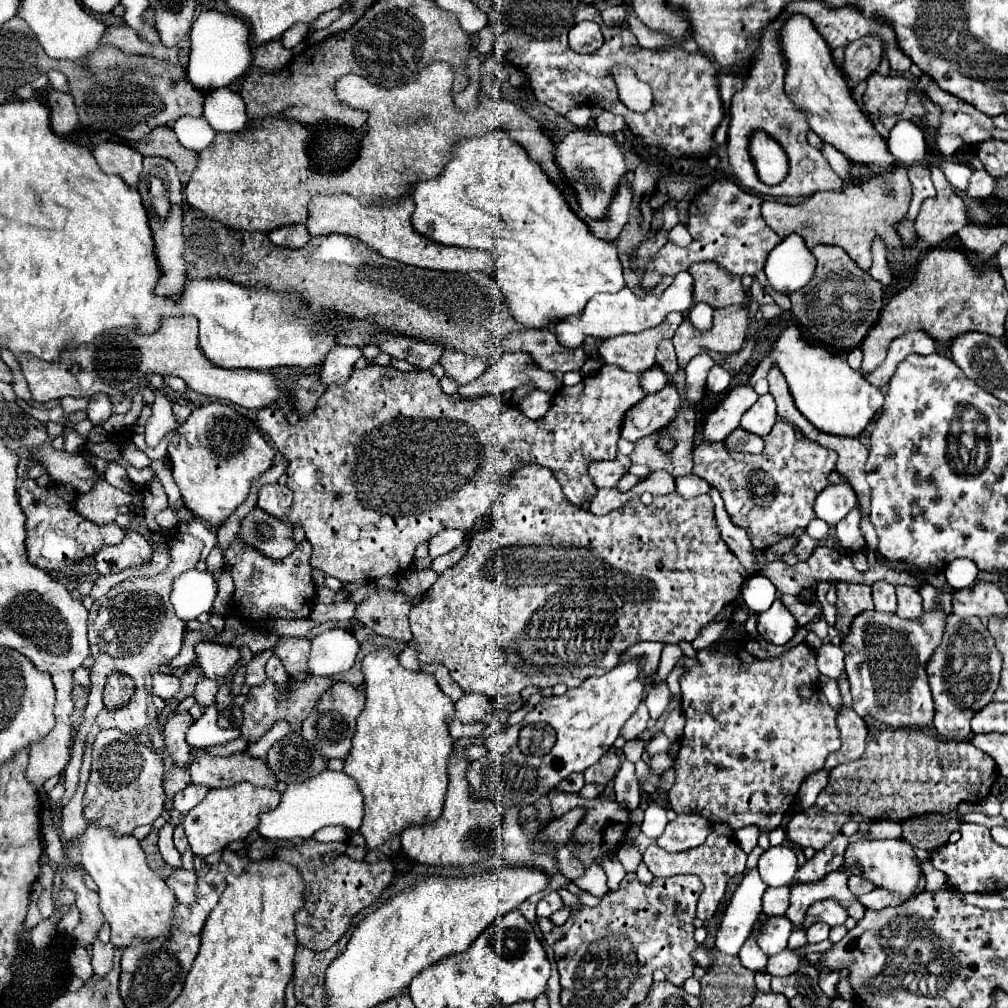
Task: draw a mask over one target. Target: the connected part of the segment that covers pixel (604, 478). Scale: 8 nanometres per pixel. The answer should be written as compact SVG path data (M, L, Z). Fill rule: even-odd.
M597 461L589 469L589 475L597 487L615 487L619 477L623 477L625 473L627 469L619 461L607 461L607 463Z

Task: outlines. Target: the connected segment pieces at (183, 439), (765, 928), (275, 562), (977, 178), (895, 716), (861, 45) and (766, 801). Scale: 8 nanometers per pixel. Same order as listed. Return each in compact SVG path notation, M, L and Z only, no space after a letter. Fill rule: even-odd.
M209 403L195 407L177 429L169 443L169 459L185 507L203 519L209 529L219 529L247 499L251 481L273 465L275 451L261 437L251 419L241 417L229 405Z
M767 917L753 935L761 951L765 955L773 955L787 947L787 939L791 931L793 931L793 925L791 921L787 921L787 917Z
M235 537L233 543L225 549L223 559L225 567L229 569L235 581L233 601L237 605L239 615L247 623L259 623L259 627L263 629L271 627L277 619L307 619L309 609L315 605L315 591L317 591L311 579L309 553L311 545L305 539L295 547L293 555L285 559L271 559L265 557L255 547L241 541L239 537Z
M979 169L979 171L973 171L971 185L965 193L971 199L983 199L983 197L989 197L995 191L995 187L997 187L997 179L991 177L985 169Z
M935 607L929 613L923 613L919 621L903 621L897 615L883 615L879 611L867 611L855 617L851 623L851 633L847 633L845 641L841 643L845 651L845 669L851 683L851 695L853 695L853 709L857 715L875 717L877 721L887 723L893 729L901 727L925 727L933 721L933 699L927 683L925 663L929 661L935 645L941 641L943 625L945 625L945 613L941 607Z
M863 37L863 41L855 41L845 49L841 71L847 75L849 83L859 85L871 73L875 73L879 63L881 63L881 39Z
M727 629L723 633L723 641L707 647L707 649L701 649L697 653L697 659L691 659L691 657L685 657L681 659L677 665L683 665L687 667L687 673L681 677L681 709L683 709L683 715L685 715L685 729L683 729L683 737L681 737L681 749L679 749L679 755L677 755L677 765L675 765L675 785L671 787L671 791L667 793L667 799L669 799L669 805L675 813L691 813L695 811L697 815L705 817L711 825L715 823L723 823L723 825L729 825L733 831L741 829L741 827L747 827L747 825L755 825L761 833L769 833L773 829L779 827L783 815L789 811L789 805L797 799L797 791L801 787L801 783L815 771L823 769L825 765L825 759L829 753L835 753L841 749L841 739L839 739L839 729L835 725L835 709L827 703L823 691L817 687L817 677L819 677L819 671L817 671L817 665L815 665L815 651L811 647L807 647L805 643L793 647L791 651L783 653L781 657L777 659L755 659L751 657L743 645L737 645L731 641L731 629ZM801 683L807 683L813 687L813 697L809 701L801 701L799 695L797 695L797 687Z

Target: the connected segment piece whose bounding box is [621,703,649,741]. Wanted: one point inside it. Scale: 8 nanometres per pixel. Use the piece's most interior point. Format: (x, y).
(636, 725)

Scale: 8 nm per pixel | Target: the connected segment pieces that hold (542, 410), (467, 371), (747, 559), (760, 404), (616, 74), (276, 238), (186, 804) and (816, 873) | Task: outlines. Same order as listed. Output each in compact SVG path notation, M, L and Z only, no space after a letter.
M531 391L517 403L517 409L533 421L543 419L549 407L551 407L551 395L543 391Z
M443 351L439 363L445 369L445 375L449 379L453 379L457 385L467 385L473 379L477 379L479 375L485 373L485 369L489 365L483 365L483 361L479 361L479 357L467 357L463 353L455 353L455 351Z
M717 493L711 495L713 503L715 503L715 521L717 521L717 527L721 531L721 537L723 541L727 543L727 547L731 549L731 553L735 553L741 565L745 567L745 571L749 575L753 575L756 570L756 555L753 554L751 539L747 537L745 529L739 529L731 523L731 519L727 517L727 511L723 509L723 501Z
M763 395L757 399L757 403L749 411L743 413L739 427L753 435L765 437L773 429L775 421L777 421L775 399L771 395Z
M627 65L611 67L611 75L615 79L619 99L631 111L645 113L651 107L651 87L635 77L635 71Z
M291 225L291 227L279 227L269 233L269 239L277 247L289 247L299 249L309 241L309 233L305 225Z
M187 785L183 791L179 791L173 797L173 809L177 809L181 815L189 813L189 809L193 809L205 797L207 791L209 789L201 787L201 785Z
M839 833L839 837L835 837L827 849L817 851L803 867L797 869L795 873L795 883L815 883L821 881L827 873L837 871L843 863L843 855L845 855L845 847L849 843L849 837Z

